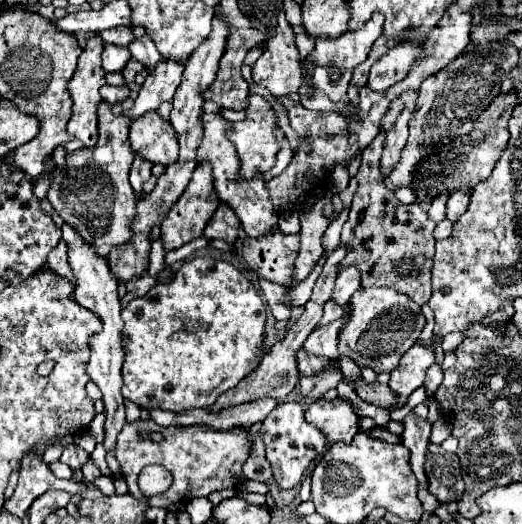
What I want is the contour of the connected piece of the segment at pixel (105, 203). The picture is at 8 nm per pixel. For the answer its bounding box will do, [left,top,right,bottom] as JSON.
[46,103,136,259]

